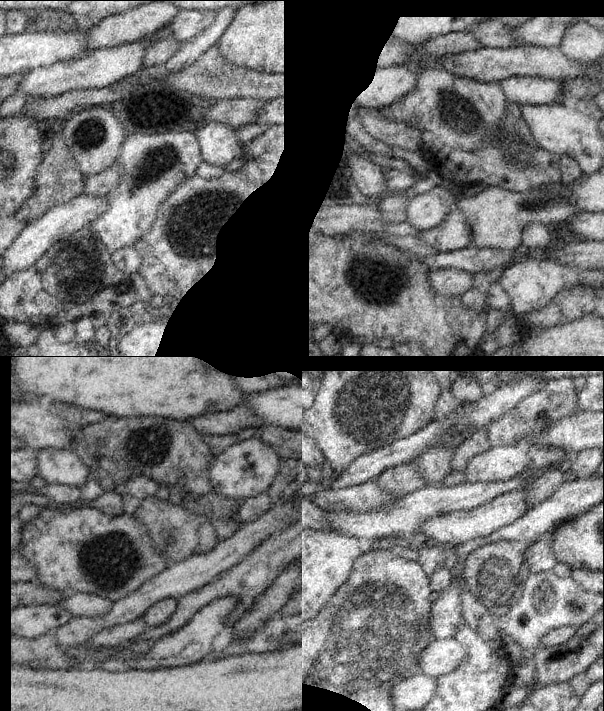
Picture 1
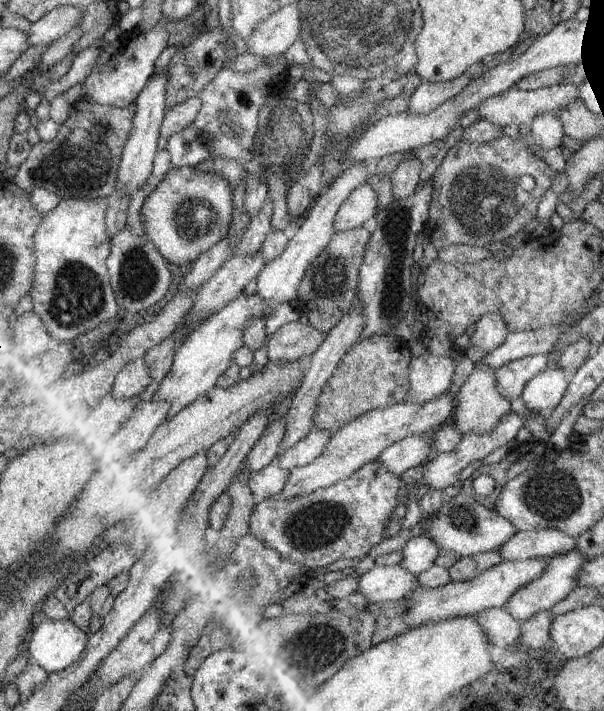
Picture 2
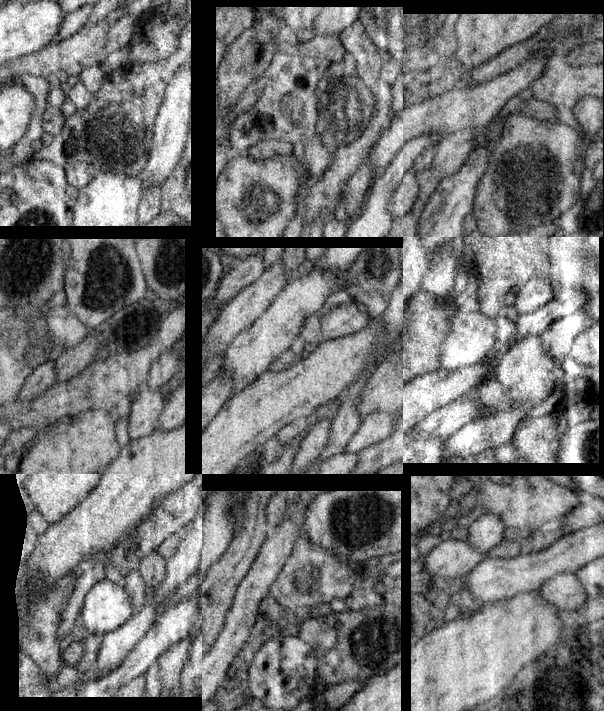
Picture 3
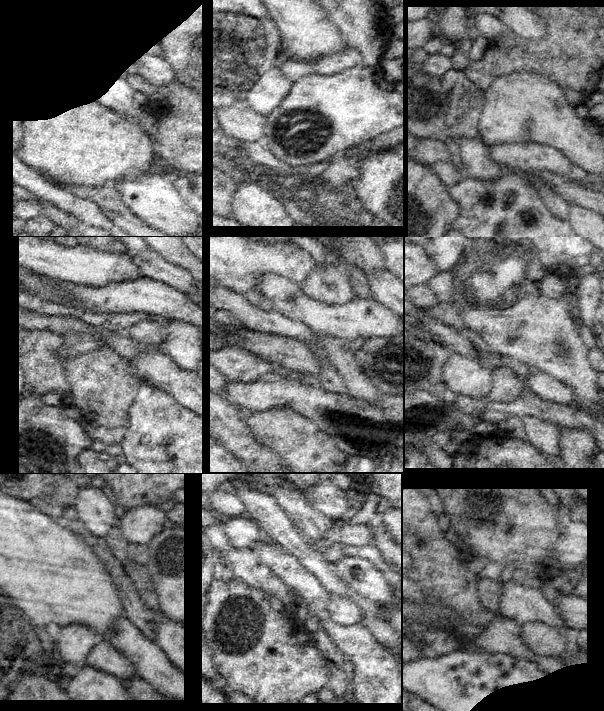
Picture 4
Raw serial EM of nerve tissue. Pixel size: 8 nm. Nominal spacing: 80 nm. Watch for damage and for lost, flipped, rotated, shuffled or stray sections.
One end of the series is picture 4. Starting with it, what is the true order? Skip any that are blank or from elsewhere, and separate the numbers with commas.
4, 2, 3, 1

